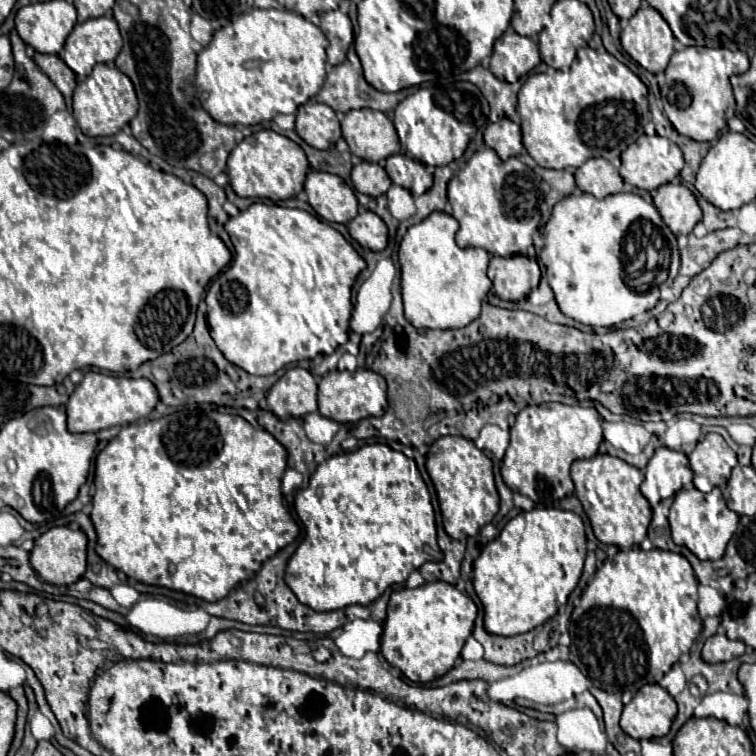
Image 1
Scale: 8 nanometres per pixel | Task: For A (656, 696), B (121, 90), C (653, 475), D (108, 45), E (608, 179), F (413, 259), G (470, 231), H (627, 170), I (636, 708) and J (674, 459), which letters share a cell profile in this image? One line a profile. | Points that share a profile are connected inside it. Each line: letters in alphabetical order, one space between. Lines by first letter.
A I
B
C J
D
E
F
G
H

